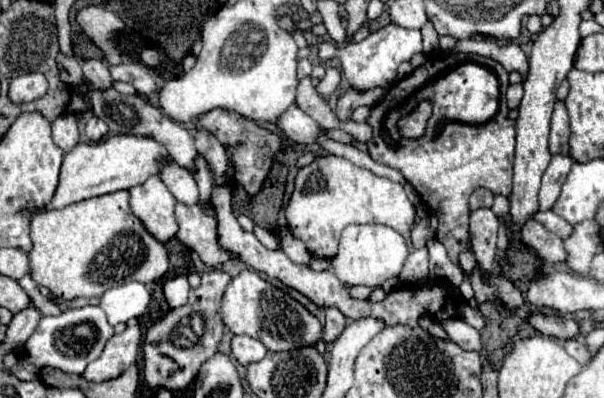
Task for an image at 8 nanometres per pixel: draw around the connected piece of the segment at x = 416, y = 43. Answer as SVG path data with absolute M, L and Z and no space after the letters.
M386 25L378 29L376 33L370 33L364 41L360 43L344 43L336 45L332 41L320 43L318 45L318 57L320 59L330 59L338 57L342 61L344 75L348 77L352 89L356 91L368 91L374 87L384 87L388 89L398 81L398 65L402 61L410 61L412 55L422 53L422 35L416 29L404 29L396 25Z

